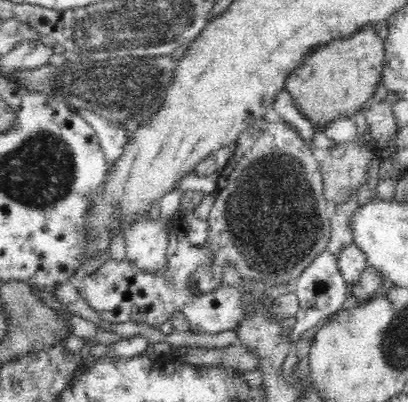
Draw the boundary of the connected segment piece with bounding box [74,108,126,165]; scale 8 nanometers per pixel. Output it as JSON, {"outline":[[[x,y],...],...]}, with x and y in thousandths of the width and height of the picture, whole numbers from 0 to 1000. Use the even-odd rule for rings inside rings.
{"outline":[[[181,269],[181,274],[196,281],[196,289],[223,316],[238,318],[235,338],[240,341],[245,368],[255,376],[265,410],[284,403],[284,393],[294,393],[309,353],[309,323],[304,323],[304,316],[289,313],[284,303],[275,303],[223,274],[194,274],[194,269]]]}

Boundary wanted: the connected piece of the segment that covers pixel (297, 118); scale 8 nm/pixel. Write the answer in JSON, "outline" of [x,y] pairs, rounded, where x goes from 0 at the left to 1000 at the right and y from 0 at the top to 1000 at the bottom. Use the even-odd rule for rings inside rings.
{"outline":[[[699,219],[676,239],[664,284],[708,303],[728,323],[733,336],[755,358],[762,358],[767,333],[775,326],[770,311],[725,269],[716,236]]]}

